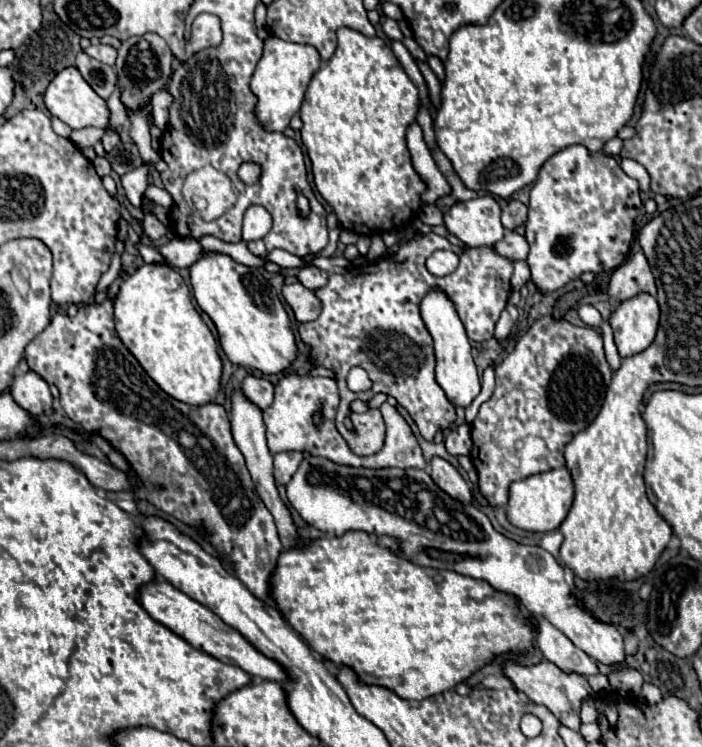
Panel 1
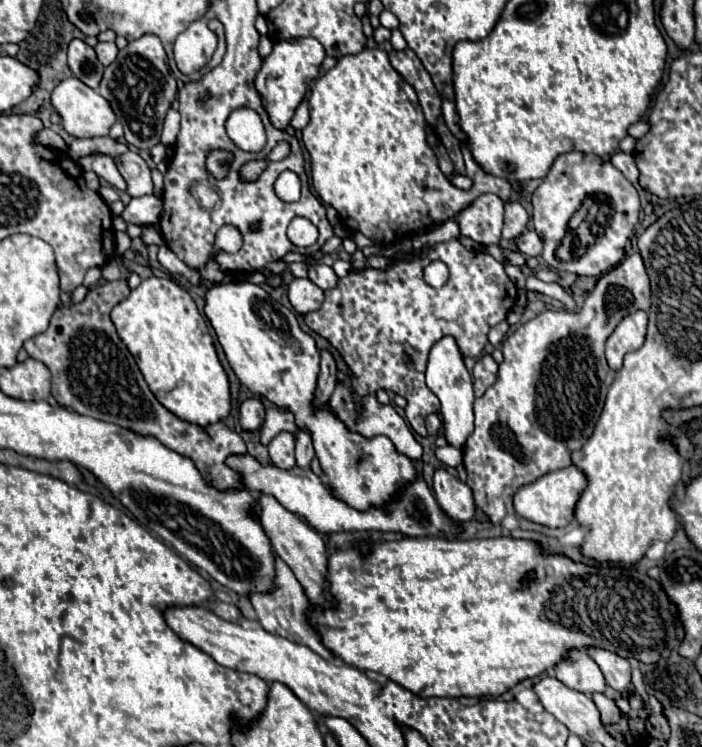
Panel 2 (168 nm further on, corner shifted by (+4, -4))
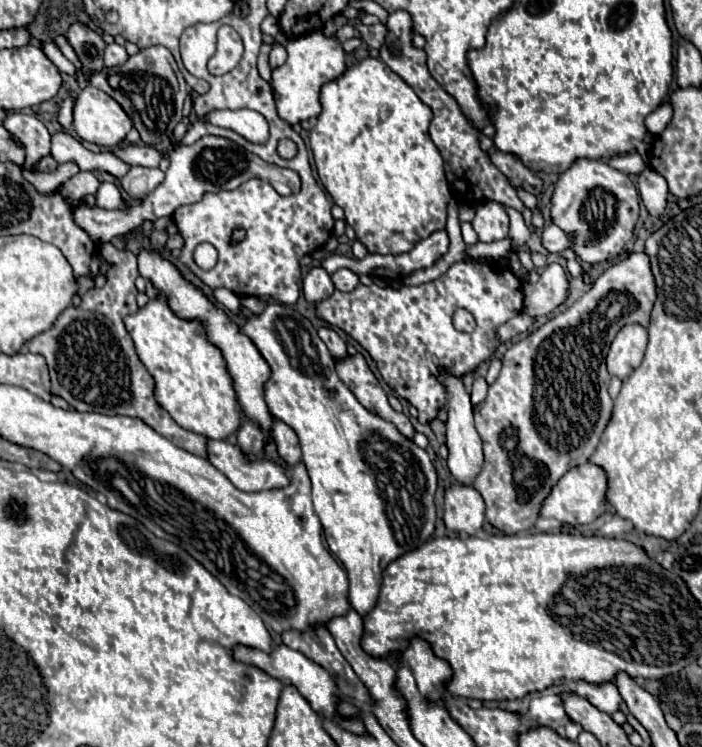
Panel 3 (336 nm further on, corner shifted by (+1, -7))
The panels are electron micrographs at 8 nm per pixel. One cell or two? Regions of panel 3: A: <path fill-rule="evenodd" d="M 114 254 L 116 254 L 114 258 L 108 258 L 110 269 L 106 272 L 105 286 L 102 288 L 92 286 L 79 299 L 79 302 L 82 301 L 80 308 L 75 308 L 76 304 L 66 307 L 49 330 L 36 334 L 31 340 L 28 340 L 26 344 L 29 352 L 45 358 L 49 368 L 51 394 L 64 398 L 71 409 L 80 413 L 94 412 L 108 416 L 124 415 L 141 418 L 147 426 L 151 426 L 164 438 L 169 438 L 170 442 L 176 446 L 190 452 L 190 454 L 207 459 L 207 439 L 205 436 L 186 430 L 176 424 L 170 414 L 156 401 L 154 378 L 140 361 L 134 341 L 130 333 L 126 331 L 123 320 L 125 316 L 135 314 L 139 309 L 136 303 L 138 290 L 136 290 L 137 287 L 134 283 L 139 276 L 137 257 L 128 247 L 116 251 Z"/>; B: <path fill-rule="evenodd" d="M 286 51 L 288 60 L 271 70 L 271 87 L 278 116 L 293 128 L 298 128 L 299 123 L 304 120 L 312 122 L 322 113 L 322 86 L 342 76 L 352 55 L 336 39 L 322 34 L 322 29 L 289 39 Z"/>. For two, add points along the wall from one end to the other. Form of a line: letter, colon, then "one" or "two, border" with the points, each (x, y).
A: one
B: one

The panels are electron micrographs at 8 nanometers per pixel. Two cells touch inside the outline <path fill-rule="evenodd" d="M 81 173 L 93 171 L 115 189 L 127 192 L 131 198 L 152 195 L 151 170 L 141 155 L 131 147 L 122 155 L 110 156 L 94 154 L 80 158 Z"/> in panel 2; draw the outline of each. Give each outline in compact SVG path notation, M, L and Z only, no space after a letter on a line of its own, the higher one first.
M129 147L122 155L112 156L112 158L119 174L127 183L126 192L131 198L152 195L151 191L154 190L154 184L151 183L151 170L139 153Z
M94 154L80 158L76 163L77 166L81 165L81 173L93 171L98 177L102 177L115 189L119 191L127 191L127 183L117 167L115 166L114 159L110 155Z

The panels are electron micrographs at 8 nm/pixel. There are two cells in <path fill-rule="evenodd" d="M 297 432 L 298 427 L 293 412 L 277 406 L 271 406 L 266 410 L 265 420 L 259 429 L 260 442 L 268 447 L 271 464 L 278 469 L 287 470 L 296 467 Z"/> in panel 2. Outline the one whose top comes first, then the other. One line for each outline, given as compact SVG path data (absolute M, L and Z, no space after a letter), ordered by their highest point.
M271 406L266 410L266 417L259 429L261 435L261 443L265 447L269 446L272 439L275 439L279 433L294 433L298 432L296 427L295 414L288 409Z
M282 432L276 435L268 446L271 464L283 470L296 467L295 440L294 433Z

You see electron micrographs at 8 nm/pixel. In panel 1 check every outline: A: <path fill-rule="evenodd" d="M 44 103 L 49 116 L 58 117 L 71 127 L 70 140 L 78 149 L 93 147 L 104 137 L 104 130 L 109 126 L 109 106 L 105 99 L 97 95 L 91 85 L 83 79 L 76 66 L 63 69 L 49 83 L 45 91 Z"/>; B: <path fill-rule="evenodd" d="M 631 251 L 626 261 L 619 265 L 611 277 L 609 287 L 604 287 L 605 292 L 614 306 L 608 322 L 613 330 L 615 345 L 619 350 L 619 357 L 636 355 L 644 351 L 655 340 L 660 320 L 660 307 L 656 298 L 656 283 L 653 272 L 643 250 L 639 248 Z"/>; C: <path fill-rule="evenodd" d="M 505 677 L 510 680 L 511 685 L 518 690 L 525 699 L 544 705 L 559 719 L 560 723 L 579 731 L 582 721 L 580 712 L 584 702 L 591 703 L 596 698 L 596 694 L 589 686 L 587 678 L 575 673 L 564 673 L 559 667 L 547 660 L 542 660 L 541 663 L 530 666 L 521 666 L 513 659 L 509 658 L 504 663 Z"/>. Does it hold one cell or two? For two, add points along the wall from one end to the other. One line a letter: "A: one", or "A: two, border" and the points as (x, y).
A: two, border (72, 130), (85, 126), (96, 126), (103, 130)
B: two, border (655, 296), (648, 292), (639, 292), (633, 297), (615, 305)
C: one

